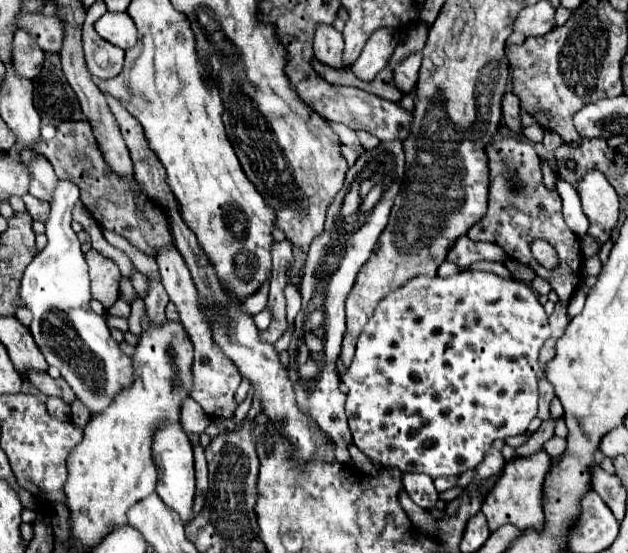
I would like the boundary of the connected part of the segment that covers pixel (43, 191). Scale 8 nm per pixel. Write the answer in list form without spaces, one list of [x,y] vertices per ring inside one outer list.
[[[38,156],[38,160],[34,162],[28,162],[26,164],[28,170],[30,170],[30,194],[40,198],[40,200],[46,200],[46,202],[52,202],[52,194],[54,194],[54,188],[56,188],[56,174],[50,166],[50,162],[46,162],[44,156]]]

